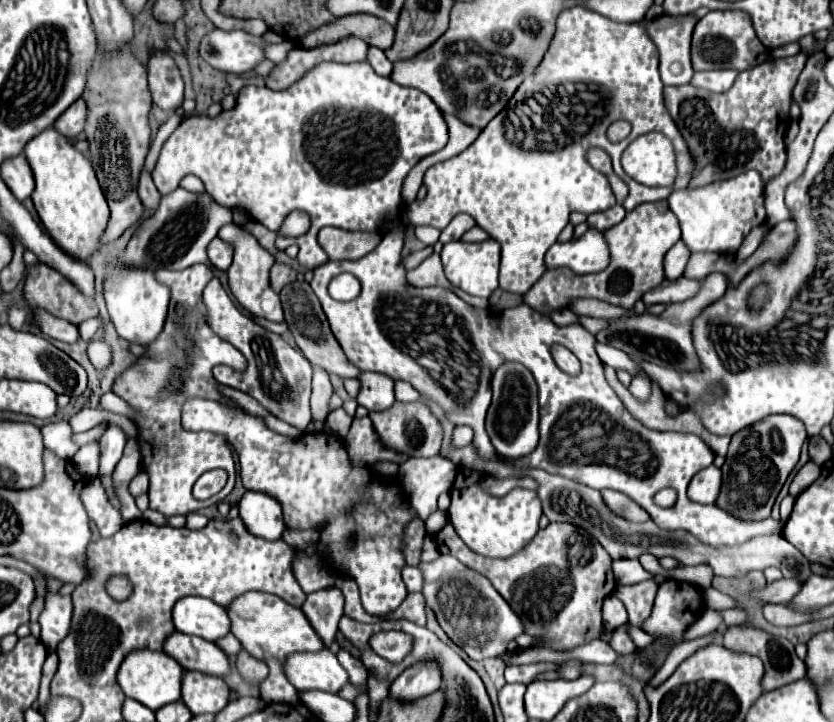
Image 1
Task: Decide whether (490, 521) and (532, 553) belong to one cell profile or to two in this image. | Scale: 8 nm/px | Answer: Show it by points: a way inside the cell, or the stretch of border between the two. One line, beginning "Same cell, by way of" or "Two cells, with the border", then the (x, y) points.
Two cells, with the border (449, 522), (454, 526), (460, 539), (472, 551), (494, 559), (512, 558), (517, 552), (520, 552), (521, 548), (528, 545), (539, 529)

